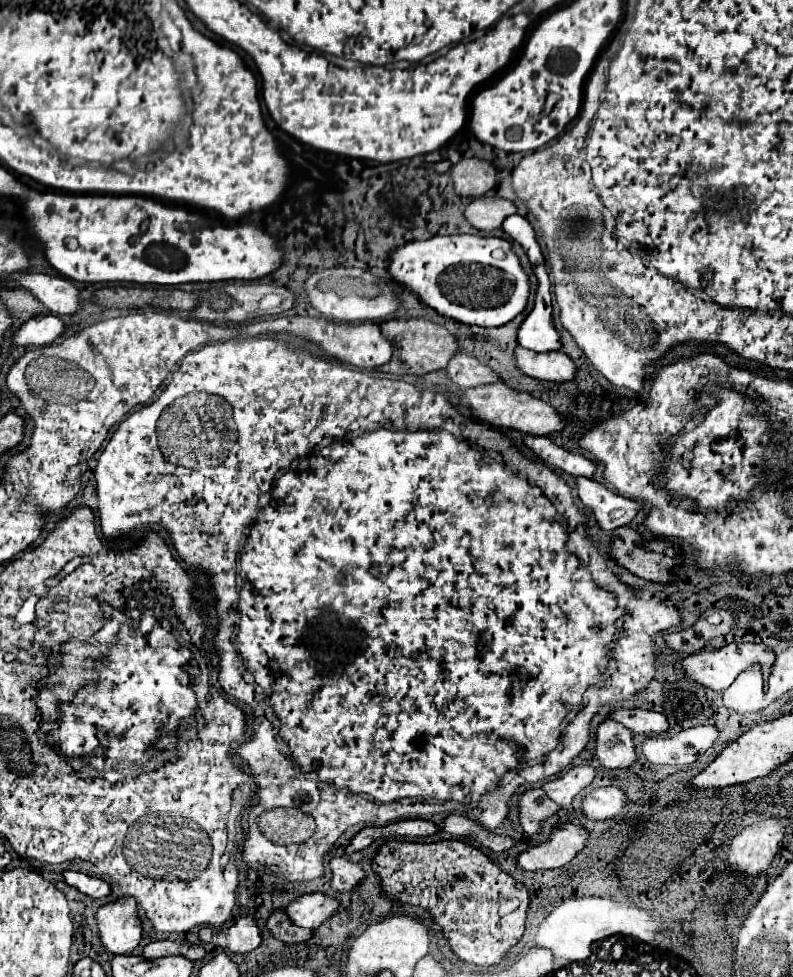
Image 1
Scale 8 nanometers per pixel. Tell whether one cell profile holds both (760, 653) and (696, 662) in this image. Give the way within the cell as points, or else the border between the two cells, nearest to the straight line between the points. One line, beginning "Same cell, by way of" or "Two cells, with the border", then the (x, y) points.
Same cell, by way of (747, 657), (717, 661)

